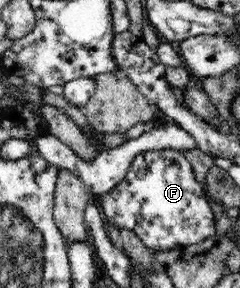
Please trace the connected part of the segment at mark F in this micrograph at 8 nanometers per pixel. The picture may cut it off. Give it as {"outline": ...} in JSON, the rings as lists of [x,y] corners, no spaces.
{"outline":[[[161,149],[143,151],[137,154],[123,178],[113,190],[103,195],[102,199],[94,199],[103,208],[109,222],[117,228],[133,230],[144,245],[149,248],[152,256],[159,250],[169,250],[177,246],[197,244],[215,234],[215,223],[213,211],[204,196],[203,187],[197,181],[191,163],[184,152],[175,149]]]}

